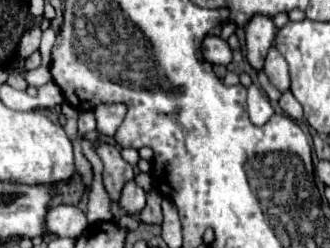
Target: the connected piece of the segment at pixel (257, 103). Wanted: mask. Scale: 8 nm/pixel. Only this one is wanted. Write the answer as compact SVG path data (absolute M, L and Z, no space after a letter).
M256 85L248 87L248 115L254 125L264 125L274 115L274 109L270 107L268 97Z

